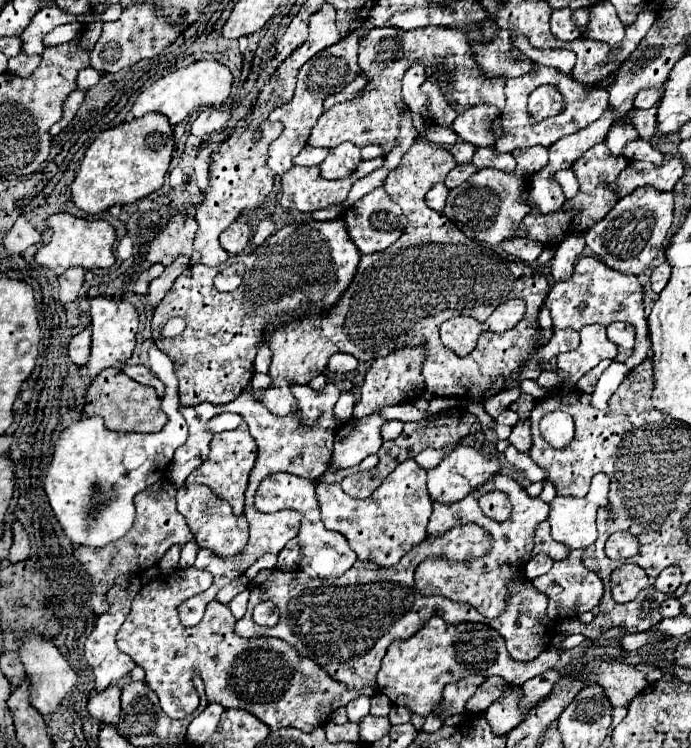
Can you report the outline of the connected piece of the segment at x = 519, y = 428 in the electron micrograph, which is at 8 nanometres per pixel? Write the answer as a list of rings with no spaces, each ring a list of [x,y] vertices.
[[[529,420],[517,422],[517,426],[513,428],[513,432],[509,436],[509,442],[521,452],[527,452],[531,448],[531,426],[529,426]]]

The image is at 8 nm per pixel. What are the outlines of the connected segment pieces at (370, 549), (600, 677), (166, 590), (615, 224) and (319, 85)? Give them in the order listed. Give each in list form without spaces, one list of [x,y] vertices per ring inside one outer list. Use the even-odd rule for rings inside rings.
[[[371,454],[356,467],[335,470],[333,466],[329,466],[316,485],[316,495],[325,528],[341,532],[349,540],[349,546],[355,550],[359,560],[363,562],[371,560],[377,566],[395,566],[413,546],[425,540],[427,536],[425,528],[433,512],[433,502],[427,496],[425,470],[419,468],[415,460],[401,462],[385,478],[385,488],[377,488],[373,496],[365,500],[351,498],[341,490],[341,480],[347,474],[369,471],[377,465],[378,461],[377,454]],[[327,512],[331,516],[327,516]]]
[[[623,660],[599,662],[589,678],[605,688],[605,694],[613,706],[623,708],[627,708],[631,700],[649,684],[643,672]]]
[[[193,566],[191,568],[179,568],[169,576],[153,578],[135,596],[131,612],[127,614],[127,620],[123,622],[123,626],[117,634],[119,650],[129,654],[133,658],[133,662],[145,670],[145,674],[147,674],[145,682],[159,696],[161,708],[167,716],[187,718],[189,714],[193,714],[197,710],[199,696],[197,696],[197,692],[193,688],[193,682],[191,682],[195,672],[199,672],[203,682],[205,682],[209,702],[217,702],[225,708],[243,708],[243,710],[255,714],[271,730],[291,726],[291,728],[299,728],[303,732],[311,732],[317,726],[327,724],[329,714],[333,710],[345,706],[349,700],[355,700],[361,694],[363,696],[375,696],[377,694],[377,688],[363,688],[363,690],[351,690],[349,692],[345,684],[339,684],[337,680],[333,680],[319,664],[315,664],[309,658],[303,658],[285,640],[279,640],[279,638],[239,638],[237,634],[233,634],[231,610],[217,600],[209,602],[207,612],[203,616],[203,622],[199,622],[197,626],[185,628],[179,622],[179,612],[177,612],[179,604],[183,604],[191,596],[197,596],[199,592],[207,590],[211,586],[211,582],[213,582],[213,576],[209,572],[197,570]]]
[[[643,186],[621,198],[601,222],[587,230],[585,240],[593,254],[599,256],[609,268],[619,270],[623,274],[641,274],[661,252],[671,220],[673,192],[659,192],[651,186]]]
[[[367,22],[367,26],[363,24],[359,30],[351,32],[347,38],[339,40],[337,44],[325,48],[323,52],[315,54],[309,62],[305,62],[297,74],[297,88],[295,88],[295,96],[291,102],[275,108],[269,114],[269,120],[279,120],[283,124],[283,134],[271,144],[269,148],[269,168],[277,174],[283,176],[291,166],[293,166],[293,158],[303,150],[303,146],[307,144],[307,136],[311,132],[311,128],[315,126],[315,122],[319,120],[319,116],[325,112],[323,110],[323,100],[329,94],[337,94],[341,92],[351,80],[355,80],[355,76],[359,74],[359,66],[357,66],[357,48],[359,48],[359,40],[371,30],[373,26]]]

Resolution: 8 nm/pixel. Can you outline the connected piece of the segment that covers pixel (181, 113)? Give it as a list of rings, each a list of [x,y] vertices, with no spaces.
[[[199,60],[199,62],[189,64],[187,68],[175,70],[171,74],[159,78],[157,82],[153,82],[147,90],[143,90],[139,94],[139,98],[135,100],[131,112],[133,112],[135,118],[139,118],[147,112],[161,112],[175,126],[181,120],[185,120],[195,108],[223,104],[231,94],[231,84],[233,84],[233,74],[229,72],[227,66],[223,66],[215,60],[211,60],[211,62],[209,60]]]

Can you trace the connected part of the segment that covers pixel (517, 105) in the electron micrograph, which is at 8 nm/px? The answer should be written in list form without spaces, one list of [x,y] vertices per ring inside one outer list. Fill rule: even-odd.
[[[535,64],[531,68],[531,72],[519,76],[519,78],[509,78],[507,86],[505,86],[505,96],[507,96],[507,106],[501,112],[501,124],[503,124],[505,136],[499,138],[493,144],[493,148],[495,148],[497,154],[501,154],[501,152],[513,152],[517,148],[531,148],[531,146],[537,146],[537,144],[551,146],[559,138],[563,138],[567,134],[575,134],[575,130],[581,130],[587,124],[595,122],[605,112],[605,108],[607,108],[607,92],[605,90],[597,90],[597,88],[591,88],[591,86],[575,84],[575,80],[571,76],[563,76],[555,68],[547,68],[547,66],[539,66],[539,64]],[[545,84],[557,86],[559,92],[565,96],[567,106],[565,106],[565,110],[559,116],[547,118],[547,120],[535,124],[535,122],[531,122],[531,116],[527,112],[527,96],[535,88],[545,86]]]

